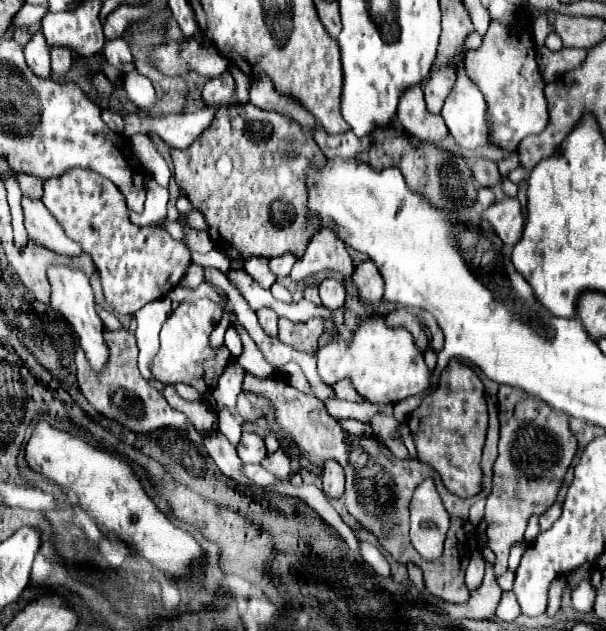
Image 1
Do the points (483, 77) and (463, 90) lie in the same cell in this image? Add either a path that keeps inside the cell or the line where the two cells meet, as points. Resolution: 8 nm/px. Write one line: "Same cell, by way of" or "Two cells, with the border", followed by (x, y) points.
Two cells, with the border (462, 67), (464, 67), (469, 80), (477, 85), (477, 88), (483, 93), (487, 101), (490, 125), (492, 126), (492, 139), (500, 148)

